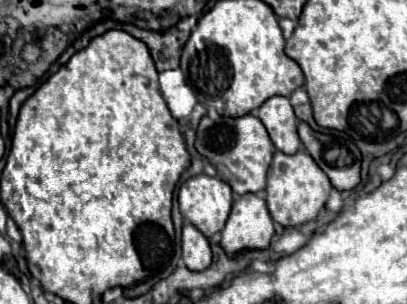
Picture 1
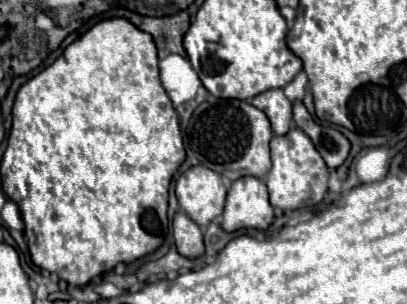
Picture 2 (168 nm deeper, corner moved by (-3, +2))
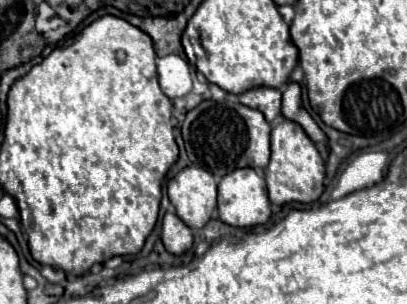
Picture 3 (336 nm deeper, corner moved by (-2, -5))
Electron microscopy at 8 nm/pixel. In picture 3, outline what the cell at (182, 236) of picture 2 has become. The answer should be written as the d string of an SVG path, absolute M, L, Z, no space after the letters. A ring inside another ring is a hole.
M165 213L161 241L169 253L183 255L193 245L193 233L175 213Z

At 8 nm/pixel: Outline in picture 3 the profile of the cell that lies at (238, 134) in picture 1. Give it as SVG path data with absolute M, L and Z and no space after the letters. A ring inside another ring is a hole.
M201 101L187 113L181 131L189 159L217 177L223 177L239 167L263 169L269 163L271 125L261 111L245 107L239 101Z

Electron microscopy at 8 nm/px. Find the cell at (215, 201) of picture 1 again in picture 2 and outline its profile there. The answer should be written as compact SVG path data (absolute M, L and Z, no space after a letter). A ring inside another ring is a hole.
M194 166L176 180L178 204L198 226L208 226L224 212L224 192L222 176L204 166Z

